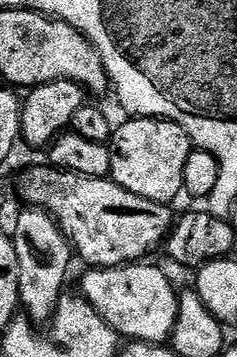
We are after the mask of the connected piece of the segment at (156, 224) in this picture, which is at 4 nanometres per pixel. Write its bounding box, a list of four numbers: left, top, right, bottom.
[17,166,175,268]

